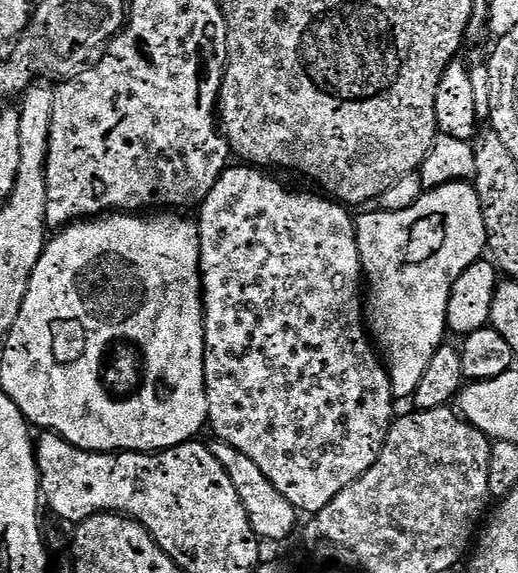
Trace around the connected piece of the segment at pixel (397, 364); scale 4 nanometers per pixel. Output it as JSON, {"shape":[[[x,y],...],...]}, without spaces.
{"shape":[[[453,181],[423,192],[419,200],[406,210],[358,217],[356,228],[362,276],[368,290],[364,297],[364,320],[386,366],[386,374],[390,376],[395,398],[410,399],[416,387],[420,387],[420,379],[424,379],[424,371],[428,371],[432,355],[444,343],[445,337],[442,336],[447,336],[448,299],[456,279],[460,279],[460,275],[477,263],[488,249],[478,192],[473,184]]]}

